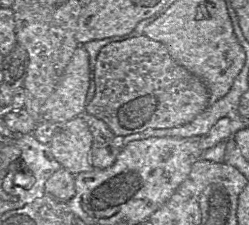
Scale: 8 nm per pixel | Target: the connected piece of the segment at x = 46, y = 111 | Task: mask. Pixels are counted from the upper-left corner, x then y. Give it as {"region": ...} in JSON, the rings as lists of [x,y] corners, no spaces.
{"region":[[[83,45],[75,50],[53,92],[41,107],[41,119],[63,124],[82,117],[92,77],[89,54]]]}

